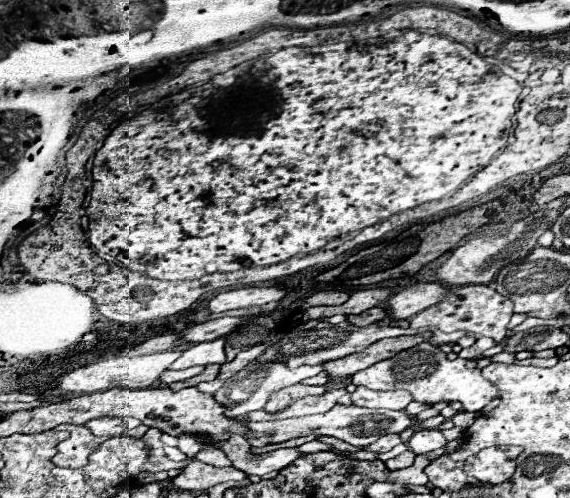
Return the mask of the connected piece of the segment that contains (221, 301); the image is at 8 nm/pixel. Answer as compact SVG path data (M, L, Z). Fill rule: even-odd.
M243 287L231 289L215 295L209 301L209 311L213 315L221 315L233 309L245 309L253 305L267 305L271 301L279 301L285 297L285 291L279 287Z

